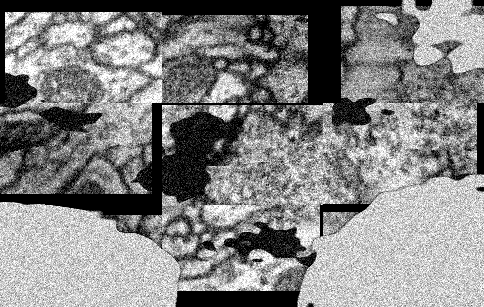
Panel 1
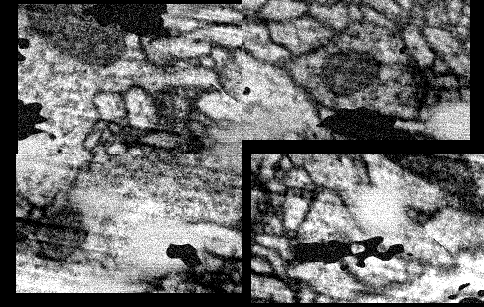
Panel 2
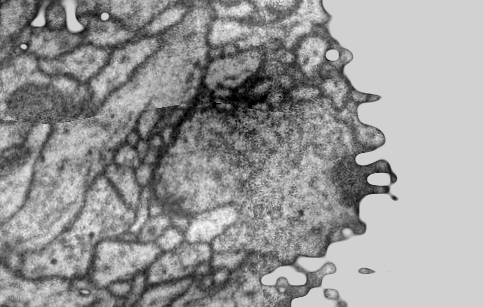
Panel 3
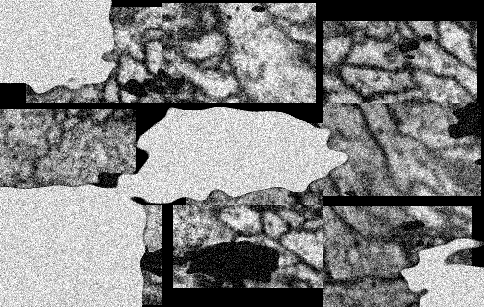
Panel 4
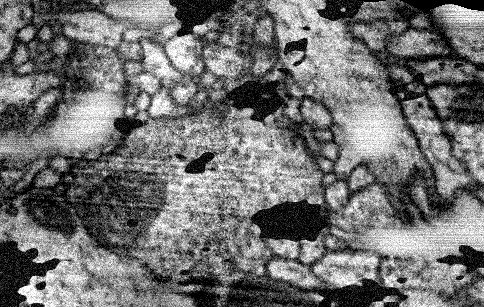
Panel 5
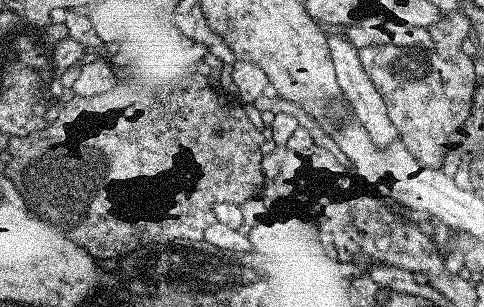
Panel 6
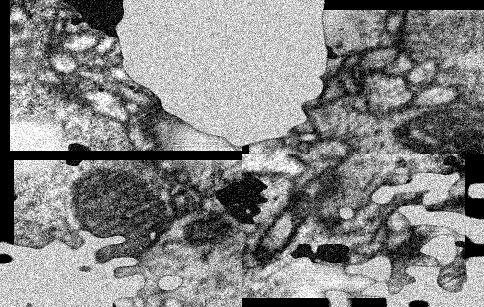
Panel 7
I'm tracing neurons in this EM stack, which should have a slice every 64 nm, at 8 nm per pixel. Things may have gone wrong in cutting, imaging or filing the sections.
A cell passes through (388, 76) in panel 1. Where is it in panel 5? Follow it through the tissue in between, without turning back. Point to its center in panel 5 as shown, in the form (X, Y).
(156, 63)

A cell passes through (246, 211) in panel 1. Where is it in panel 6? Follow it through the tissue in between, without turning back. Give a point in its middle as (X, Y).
(228, 214)

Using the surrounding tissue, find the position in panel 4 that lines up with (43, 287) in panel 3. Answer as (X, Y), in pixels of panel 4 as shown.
(380, 287)

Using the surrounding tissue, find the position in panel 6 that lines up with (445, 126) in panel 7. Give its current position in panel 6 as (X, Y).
(205, 263)

